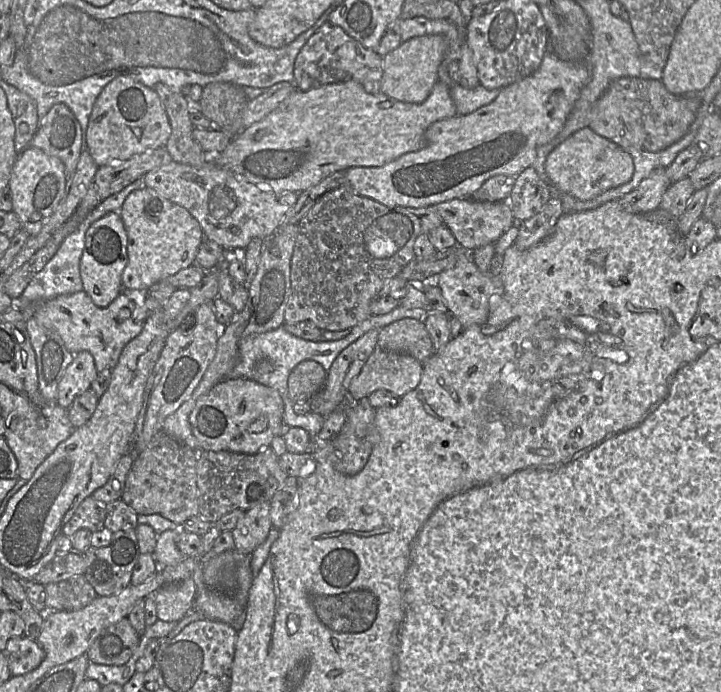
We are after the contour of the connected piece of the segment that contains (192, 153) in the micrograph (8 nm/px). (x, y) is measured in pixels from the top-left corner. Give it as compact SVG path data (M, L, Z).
M158 83L153 89L165 108L172 129L164 148L177 163L195 167L203 165L206 162L206 153L192 135L192 104L182 93L173 92L165 84Z

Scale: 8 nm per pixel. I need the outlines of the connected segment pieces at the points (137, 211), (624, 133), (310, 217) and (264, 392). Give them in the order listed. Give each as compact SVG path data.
M144 186L127 196L119 214L127 234L128 262L122 273L123 289L145 297L145 292L152 285L193 265L205 236L198 221L185 208L162 197L152 188Z
M621 77L609 85L592 108L588 127L620 147L658 152L686 134L699 106L697 98L672 94L660 80Z
M348 185L325 194L299 221L298 235L291 258L291 293L285 309L286 324L307 321L322 331L351 329L371 315L370 303L384 284L398 276L415 259L414 244L420 234L443 225L433 206L410 208L388 207L360 196Z
M227 378L196 401L195 407L190 413L189 422L202 451L256 454L264 448L268 448L274 437L283 436L286 429L283 414L284 402L278 391L252 379Z

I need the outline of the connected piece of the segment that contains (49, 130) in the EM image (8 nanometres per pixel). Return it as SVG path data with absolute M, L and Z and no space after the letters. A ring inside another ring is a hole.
M58 103L51 107L46 116L42 119L31 146L44 151L45 153L59 158L65 166L67 179L74 174L80 155L82 153L81 126L70 108Z

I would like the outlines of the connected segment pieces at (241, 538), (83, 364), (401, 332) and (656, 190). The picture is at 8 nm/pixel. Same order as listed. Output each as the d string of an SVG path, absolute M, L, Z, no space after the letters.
M270 502L261 503L245 512L232 531L235 549L242 554L252 553L268 537L272 522L270 518Z
M89 352L74 354L66 368L57 389L57 404L68 409L74 399L91 388L97 377L94 359Z
M402 318L382 328L377 343L384 350L411 355L421 363L436 352L425 324L413 318Z
M658 167L643 179L638 187L617 200L632 214L643 214L657 209L671 182L665 167Z

